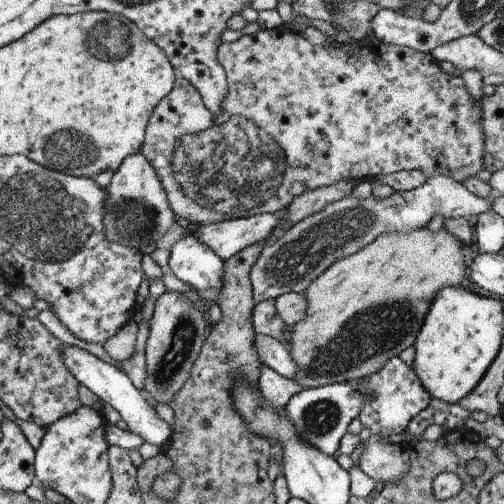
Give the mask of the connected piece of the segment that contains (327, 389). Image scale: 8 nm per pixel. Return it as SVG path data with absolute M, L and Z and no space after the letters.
M332 383L296 393L284 407L285 419L294 429L296 436L318 452L335 456L349 423L358 416L362 404L367 401L367 392L359 391L356 388L357 383Z

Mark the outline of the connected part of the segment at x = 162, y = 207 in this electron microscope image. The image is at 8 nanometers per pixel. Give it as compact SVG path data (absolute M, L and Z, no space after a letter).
M140 153L127 156L120 163L105 190L102 224L104 240L109 243L116 243L141 252L144 247L154 245L171 228L171 224L175 223L175 216L170 210L160 181Z

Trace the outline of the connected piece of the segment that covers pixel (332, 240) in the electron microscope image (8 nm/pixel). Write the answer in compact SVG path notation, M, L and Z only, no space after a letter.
M442 175L427 178L427 181L422 186L417 186L413 191L393 192L383 200L376 200L372 196L361 200L350 196L344 197L339 201L326 205L320 212L297 222L275 240L267 240L266 246L250 269L249 281L252 287L253 301L257 304L269 299L276 299L280 295L289 292L303 293L308 288L308 285L314 279L317 279L317 276L323 273L334 260L353 255L382 233L407 233L413 229L421 229L427 225L433 214L441 214L444 220L453 217L465 219L467 216L477 216L486 212L491 209L490 206L491 203L487 202L487 200L470 194L461 183Z

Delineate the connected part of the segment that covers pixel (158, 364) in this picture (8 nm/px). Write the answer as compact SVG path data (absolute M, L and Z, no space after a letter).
M165 290L165 292L157 298L153 316L151 316L151 319L148 321L149 334L145 342L145 369L147 376L145 376L142 389L142 392L147 397L155 401L154 404L169 405L175 397L175 394L190 376L190 369L199 355L208 331L208 327L203 321L203 318L201 318L202 309L199 304L193 304L187 299L181 298L178 292L167 292Z

